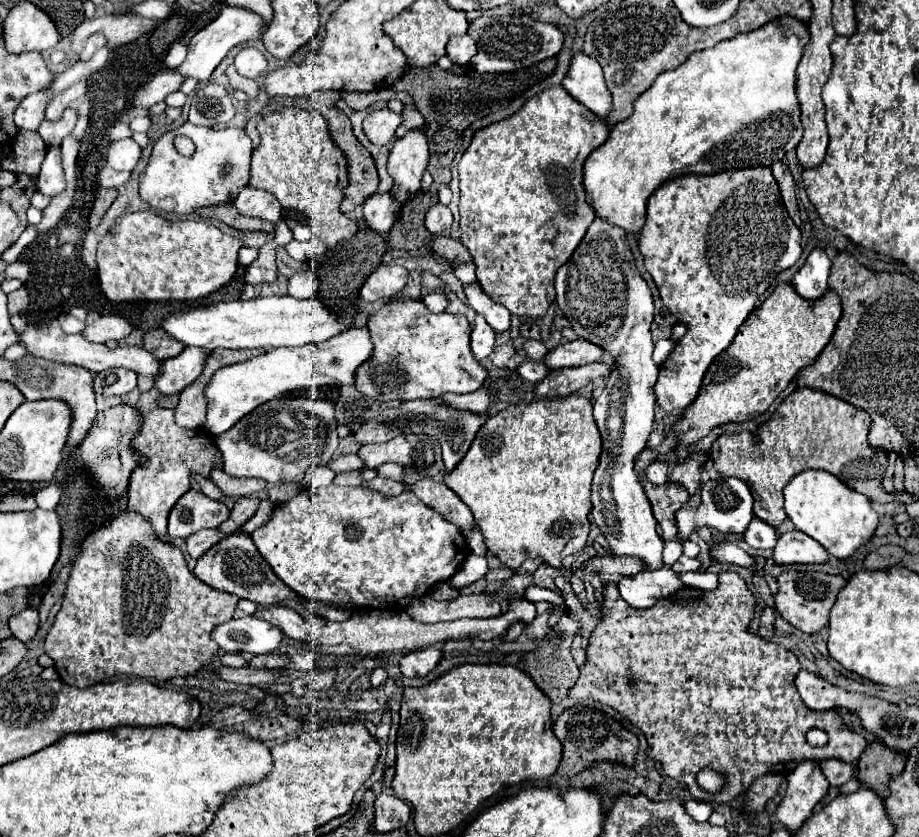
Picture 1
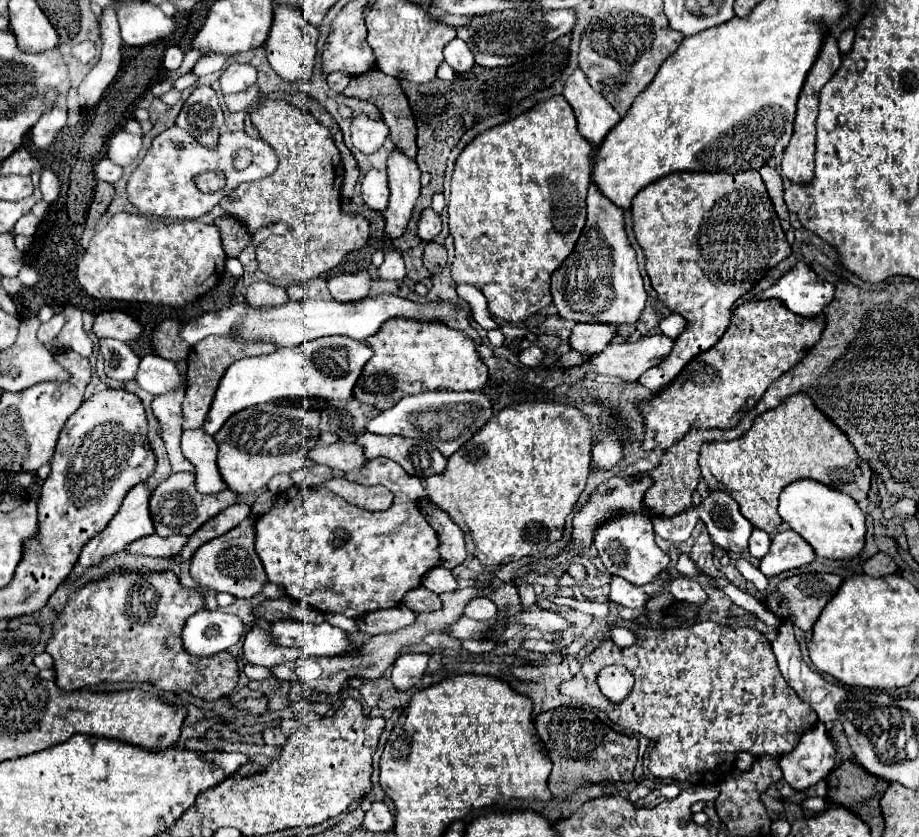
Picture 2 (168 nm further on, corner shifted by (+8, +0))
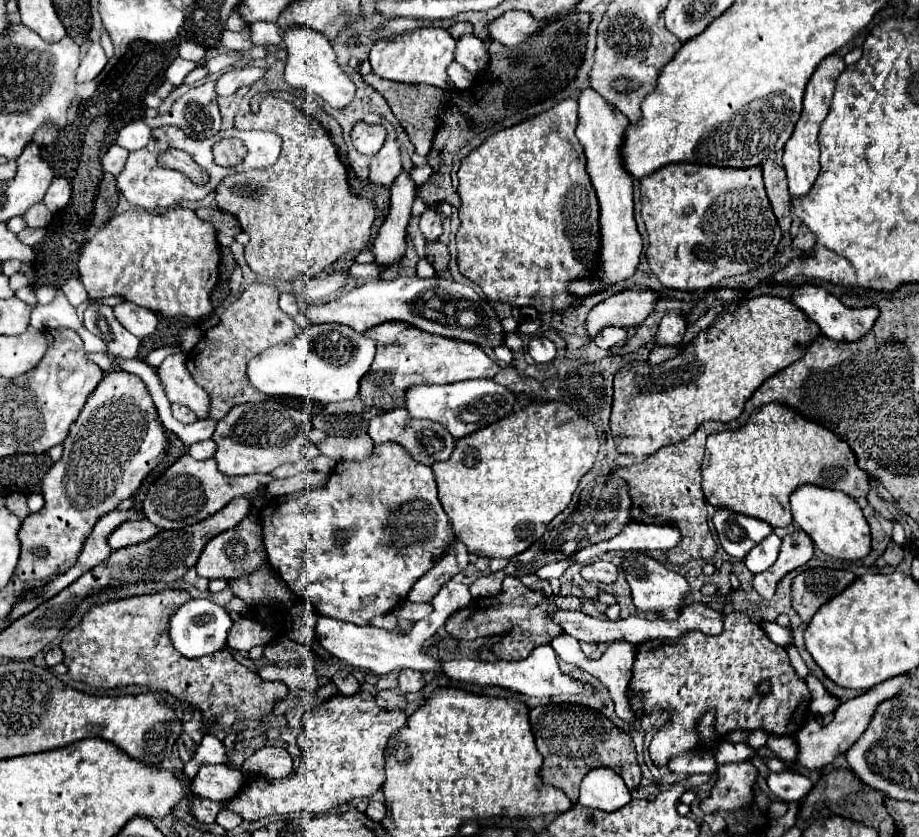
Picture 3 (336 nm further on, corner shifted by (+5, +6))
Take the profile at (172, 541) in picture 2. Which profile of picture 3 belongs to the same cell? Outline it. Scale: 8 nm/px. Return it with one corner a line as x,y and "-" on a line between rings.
146,518
138,520
138,522
126,522
124,526
118,526
118,530
114,530
114,534
108,538
108,544
110,544
110,548
118,550
118,548
146,542
146,540
158,536
158,532
162,532
162,530

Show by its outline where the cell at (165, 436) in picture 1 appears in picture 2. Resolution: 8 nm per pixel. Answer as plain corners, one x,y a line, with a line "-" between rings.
137,484
135,488
131,488
131,490
127,492
127,496
125,496
125,500
123,500
123,506
121,506
119,512
111,518
111,522
107,524
107,528
105,528
103,532
99,532
95,538
91,538
91,540
85,544
79,562
75,564
73,572
71,572
69,578
67,578
67,584
73,582
73,580
77,580
87,568
91,568
91,566
95,566
95,564
101,564
103,560
107,560
107,558
113,556
115,552
123,550
123,548
125,548
127,544
131,544
133,540
137,540
137,538
141,538
141,536
149,536
149,534
155,532
153,520
151,520
151,516
149,516
149,496
151,496
151,494
147,492
147,486
145,486
145,484

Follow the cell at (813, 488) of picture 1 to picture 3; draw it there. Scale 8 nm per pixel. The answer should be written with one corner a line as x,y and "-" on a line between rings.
804,484
792,492
790,506
794,524
802,528
812,538
814,546
824,554
840,560
858,560
870,552
870,526
862,514
862,508
852,496
840,490

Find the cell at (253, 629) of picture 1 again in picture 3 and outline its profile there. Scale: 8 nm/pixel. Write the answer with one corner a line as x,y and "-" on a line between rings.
190,600
172,616
170,640
172,640
172,646
186,658
200,658
226,648
230,626
232,626
232,618
222,606
210,600

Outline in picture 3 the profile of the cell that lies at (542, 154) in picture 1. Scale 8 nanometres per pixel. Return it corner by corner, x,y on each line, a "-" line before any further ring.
572,98
562,100
562,104
552,106
550,110
538,114
536,118
530,118
530,120
520,122
516,126
510,126
510,128
506,128
506,130
502,130
498,134
492,134
482,146
472,150
460,164
460,170
458,170
458,182
460,182
458,184
458,196
460,196
458,218
460,218
460,228
456,232
458,268
468,280
472,280
476,286
480,286
480,290
484,292
484,296
492,304
510,302
516,308
532,306
540,314
568,310
570,304
574,302
574,298
570,294
566,294
566,282
572,282
572,278
586,278
594,268
594,262
598,258
598,200
596,200
594,188
592,188
588,172
586,172
584,148
580,146
578,138
574,138
576,124
578,124
576,100
572,100

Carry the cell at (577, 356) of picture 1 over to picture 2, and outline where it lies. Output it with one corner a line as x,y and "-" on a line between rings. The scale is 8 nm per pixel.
575,324
569,344
573,350
585,354
599,354
615,338
615,324

